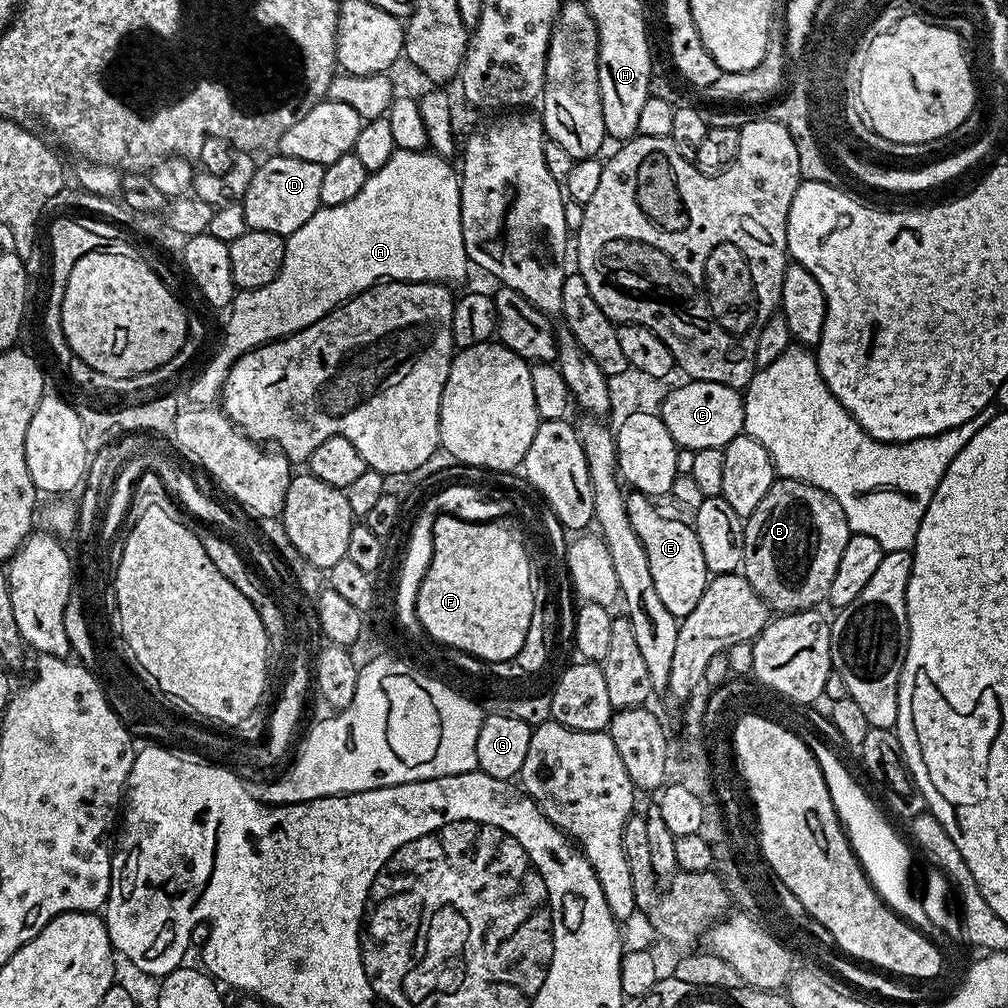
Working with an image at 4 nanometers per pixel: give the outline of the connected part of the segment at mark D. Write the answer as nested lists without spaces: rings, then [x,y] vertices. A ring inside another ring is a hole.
[[[273,154],[256,169],[242,201],[246,222],[254,230],[266,230],[282,237],[293,236],[322,207],[322,174],[324,165],[302,162],[302,158]]]

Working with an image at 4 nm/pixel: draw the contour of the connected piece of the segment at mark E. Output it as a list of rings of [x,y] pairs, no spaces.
[[[629,491],[625,495],[625,500],[627,517],[630,518],[630,524],[646,550],[654,588],[670,614],[681,620],[696,608],[710,579],[696,529],[689,523],[687,525],[682,520],[658,512],[653,506],[655,503],[642,492]]]

